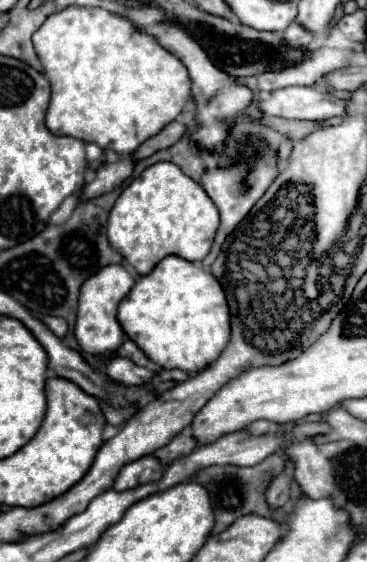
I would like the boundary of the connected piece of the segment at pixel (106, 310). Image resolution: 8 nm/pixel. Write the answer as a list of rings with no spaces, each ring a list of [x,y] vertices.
[[[108,265],[82,285],[80,299],[78,299],[78,317],[76,317],[76,327],[74,327],[74,337],[78,345],[82,347],[82,351],[104,357],[104,355],[114,353],[122,345],[124,331],[116,319],[116,309],[118,309],[118,303],[132,289],[132,285],[134,285],[134,279],[124,269],[124,265]]]

